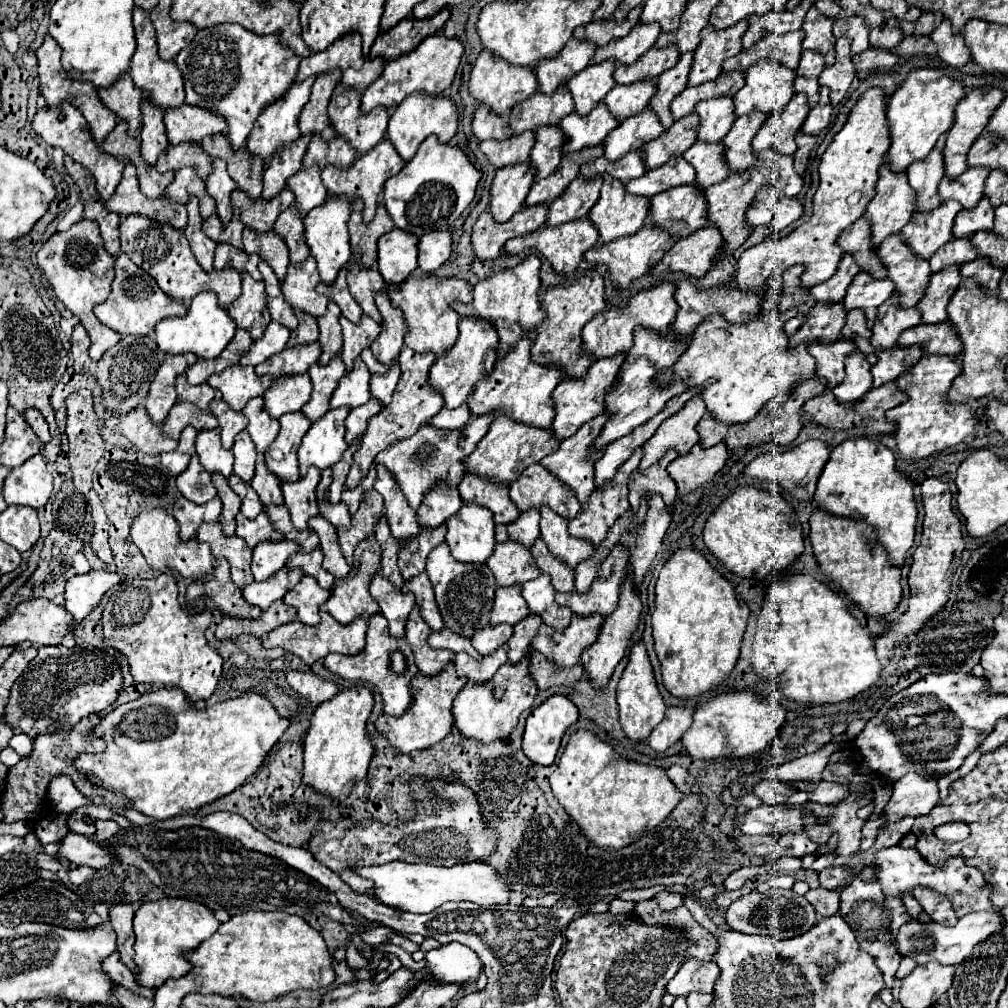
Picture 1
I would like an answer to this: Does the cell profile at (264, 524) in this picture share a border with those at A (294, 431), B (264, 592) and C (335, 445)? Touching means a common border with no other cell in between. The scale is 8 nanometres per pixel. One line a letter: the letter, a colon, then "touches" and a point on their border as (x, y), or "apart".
A: apart
B: apart
C: apart

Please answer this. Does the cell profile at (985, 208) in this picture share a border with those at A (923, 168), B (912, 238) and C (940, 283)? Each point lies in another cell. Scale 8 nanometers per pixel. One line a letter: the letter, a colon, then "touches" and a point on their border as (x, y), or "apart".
A: apart
B: touches (954, 222)
C: apart

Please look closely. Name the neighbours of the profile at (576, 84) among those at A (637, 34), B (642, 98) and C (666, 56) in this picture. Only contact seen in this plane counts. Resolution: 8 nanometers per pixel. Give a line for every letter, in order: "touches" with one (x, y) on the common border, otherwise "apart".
A: touches (605, 60)
B: touches (608, 92)
C: touches (613, 74)

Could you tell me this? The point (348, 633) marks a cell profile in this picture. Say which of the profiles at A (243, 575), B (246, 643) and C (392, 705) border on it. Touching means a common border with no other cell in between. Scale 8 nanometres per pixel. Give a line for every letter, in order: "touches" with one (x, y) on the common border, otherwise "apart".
A: apart
B: touches (273, 647)
C: touches (359, 651)

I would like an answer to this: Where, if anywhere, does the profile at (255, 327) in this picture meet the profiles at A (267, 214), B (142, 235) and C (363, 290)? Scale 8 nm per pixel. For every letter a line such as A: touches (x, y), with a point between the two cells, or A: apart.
A: apart
B: touches (240, 292)
C: apart

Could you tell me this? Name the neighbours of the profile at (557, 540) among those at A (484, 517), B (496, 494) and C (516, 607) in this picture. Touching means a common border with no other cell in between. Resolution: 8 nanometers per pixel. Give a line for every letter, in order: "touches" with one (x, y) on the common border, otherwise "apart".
A: apart
B: apart
C: apart

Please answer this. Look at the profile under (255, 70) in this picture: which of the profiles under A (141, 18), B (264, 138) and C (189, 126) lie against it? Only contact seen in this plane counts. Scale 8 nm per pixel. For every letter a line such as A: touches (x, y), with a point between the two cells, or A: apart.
A: touches (182, 79)
B: touches (263, 109)
C: touches (212, 113)

